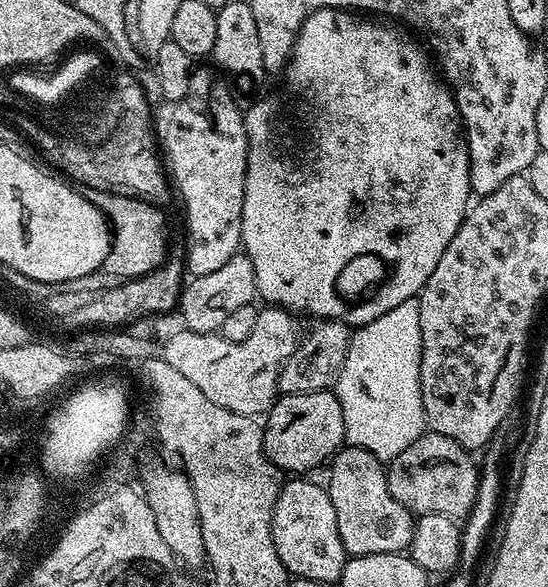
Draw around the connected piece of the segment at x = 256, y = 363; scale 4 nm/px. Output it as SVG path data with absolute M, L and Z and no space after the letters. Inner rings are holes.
M265 306L258 311L252 333L244 341L234 342L220 333L192 332L186 328L161 346L160 356L204 391L212 403L245 417L257 418L265 414L279 396L278 376L300 340L296 321L289 310Z

